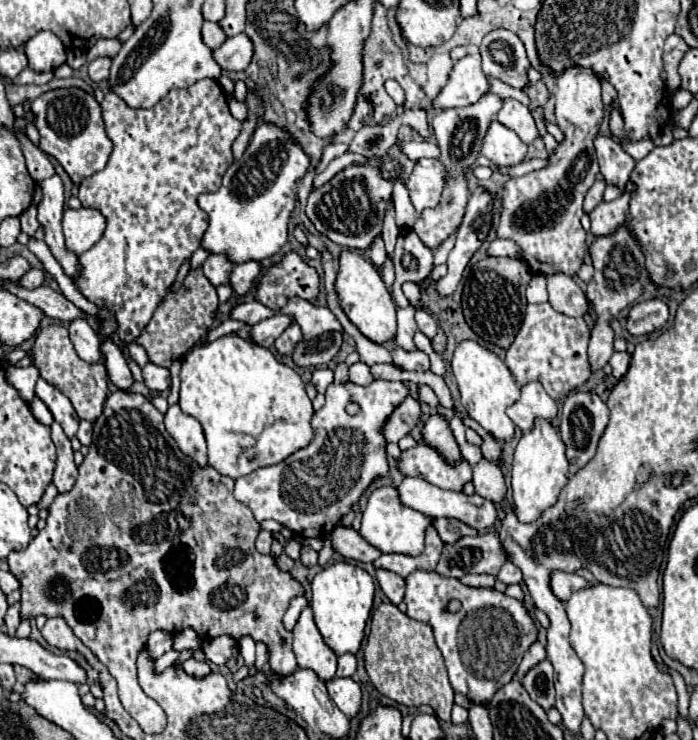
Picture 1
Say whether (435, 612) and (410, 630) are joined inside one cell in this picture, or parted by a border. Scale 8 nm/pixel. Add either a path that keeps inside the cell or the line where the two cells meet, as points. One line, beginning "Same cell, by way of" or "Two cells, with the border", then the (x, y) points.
Two cells, with the border (406, 612), (408, 617), (431, 625), (438, 649), (442, 652), (447, 667), (450, 685), (455, 693)

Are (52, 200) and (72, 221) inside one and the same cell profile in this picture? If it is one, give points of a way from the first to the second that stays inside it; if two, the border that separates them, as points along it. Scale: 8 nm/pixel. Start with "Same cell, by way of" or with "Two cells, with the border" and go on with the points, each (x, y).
Two cells, with the border (63, 210), (62, 227), (66, 249), (69, 249), (70, 251), (72, 251), (72, 253), (75, 253), (78, 256)

